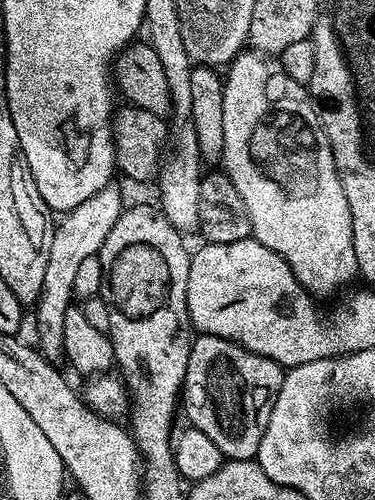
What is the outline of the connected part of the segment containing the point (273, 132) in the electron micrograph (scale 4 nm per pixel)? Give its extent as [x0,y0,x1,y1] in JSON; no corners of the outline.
[222,52,358,296]

